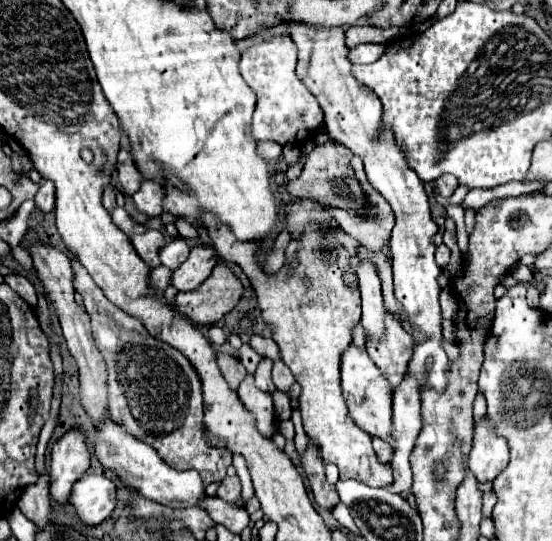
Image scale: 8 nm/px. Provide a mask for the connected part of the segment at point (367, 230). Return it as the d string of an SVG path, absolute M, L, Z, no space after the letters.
M353 155L351 167L355 171L355 177L361 181L367 197L371 199L371 209L367 209L363 213L347 213L337 207L327 207L327 209L345 233L349 233L357 241L361 241L371 251L387 253L388 260L391 262L389 241L395 225L395 216L391 211L391 205L381 201L381 197L375 193L375 189L369 187L361 159L357 155Z

